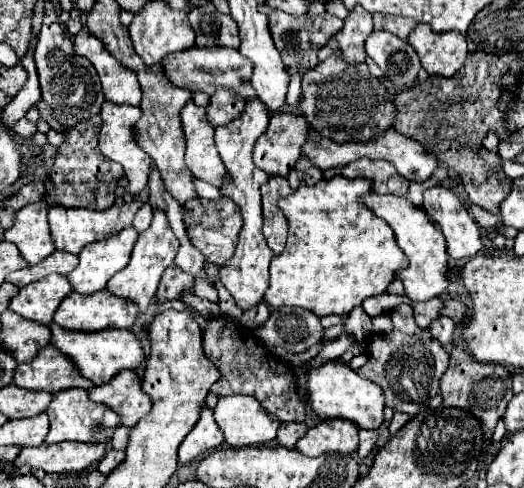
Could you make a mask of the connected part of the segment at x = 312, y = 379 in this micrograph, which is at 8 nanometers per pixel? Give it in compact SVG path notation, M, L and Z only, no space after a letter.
M329 361L319 369L307 373L309 385L309 401L311 409L319 415L319 419L349 419L357 423L361 429L379 429L383 423L383 391L379 385L365 381L359 377L349 365L339 361Z

